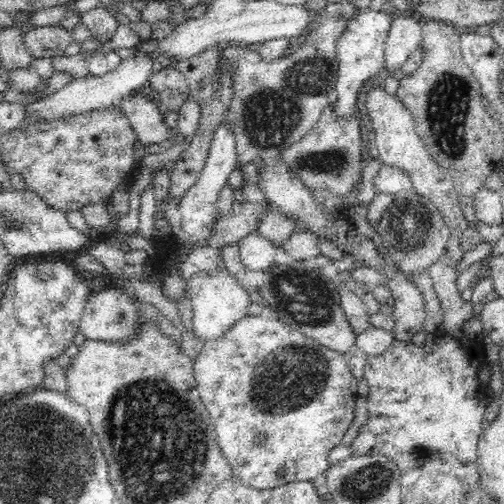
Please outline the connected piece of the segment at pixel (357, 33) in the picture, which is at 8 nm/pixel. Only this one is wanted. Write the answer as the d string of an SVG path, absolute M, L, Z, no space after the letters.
M358 9L353 19L348 21L346 30L337 42L338 74L335 84L337 99L332 104L334 113L342 119L356 117L358 92L370 77L378 75L384 67L385 38L388 36L393 15L372 9Z

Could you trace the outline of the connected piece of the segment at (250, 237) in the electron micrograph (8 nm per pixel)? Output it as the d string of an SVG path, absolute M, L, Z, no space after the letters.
M256 233L245 235L239 242L240 257L246 270L257 275L269 270L276 256L275 245Z

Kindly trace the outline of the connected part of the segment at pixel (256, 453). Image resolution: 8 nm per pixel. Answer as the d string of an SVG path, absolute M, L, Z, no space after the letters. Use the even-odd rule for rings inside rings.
M243 316L233 327L230 327L224 336L204 342L202 350L196 360L194 360L194 377L196 378L196 386L202 399L206 404L210 418L215 424L217 441L222 450L222 454L227 458L232 469L232 474L238 477L244 486L256 489L266 490L282 486L288 482L300 482L313 480L320 473L324 473L328 468L328 453L332 448L338 446L340 440L348 428L350 428L354 418L354 404L356 397L360 394L356 384L358 380L350 371L350 364L342 357L342 353L332 350L317 340L306 336L301 330L290 326L282 319L274 317L260 316ZM278 471L284 471L283 475L279 475Z

